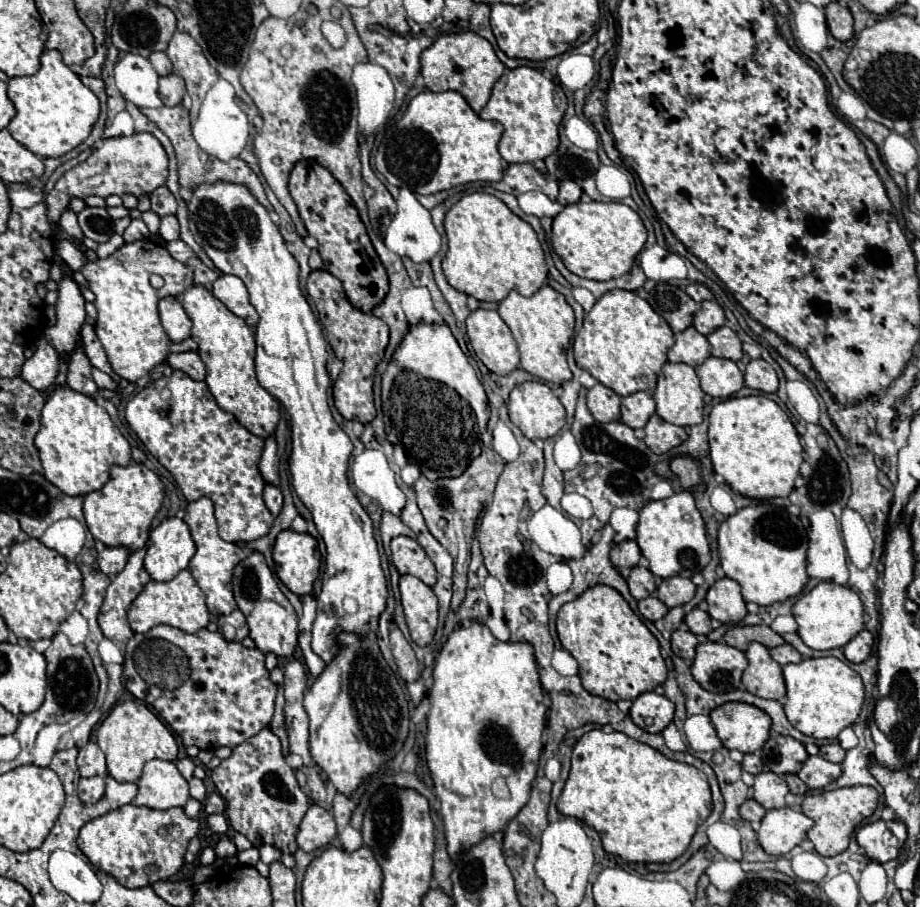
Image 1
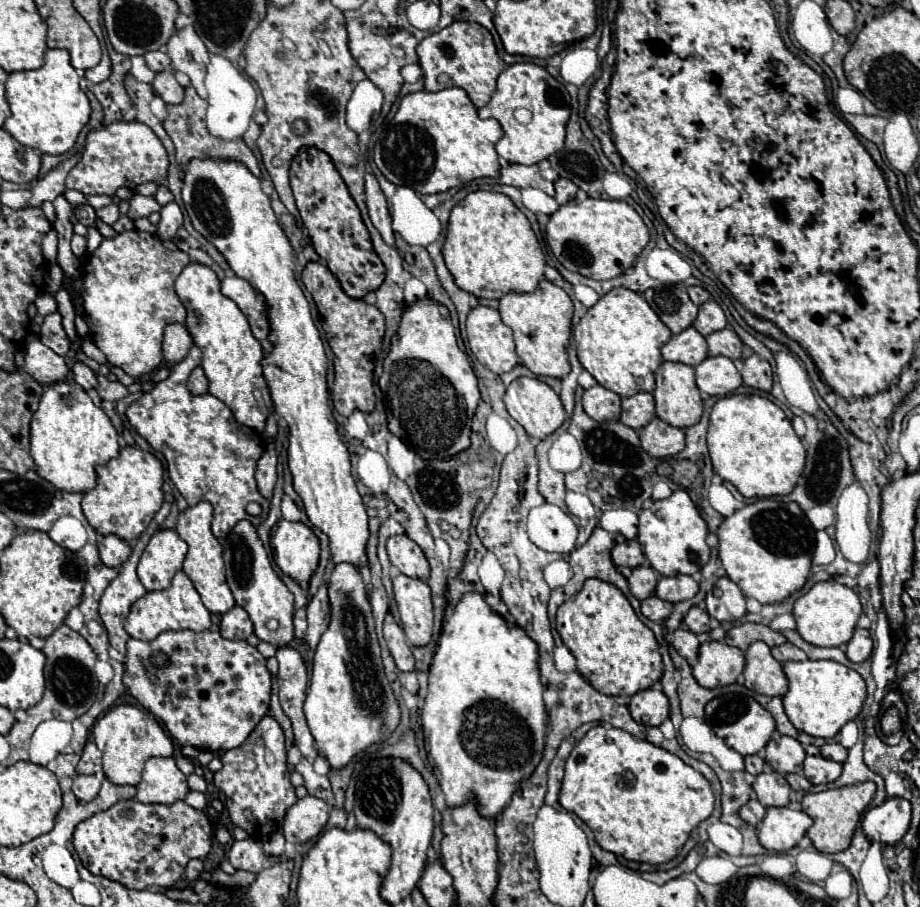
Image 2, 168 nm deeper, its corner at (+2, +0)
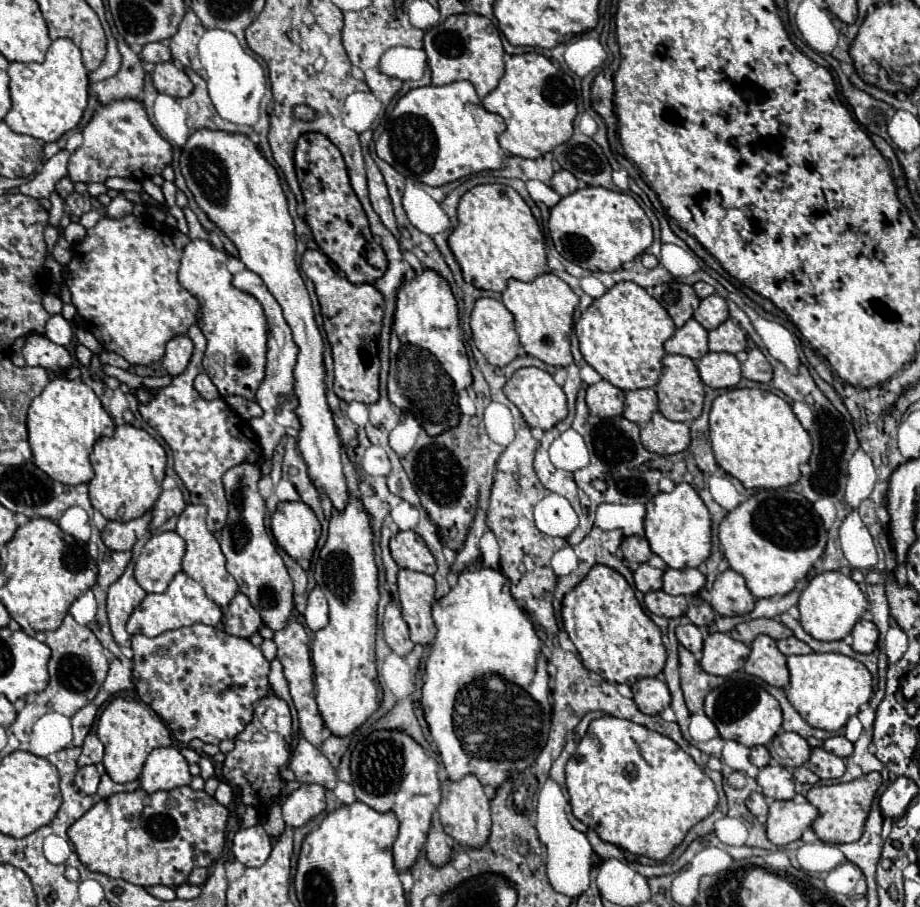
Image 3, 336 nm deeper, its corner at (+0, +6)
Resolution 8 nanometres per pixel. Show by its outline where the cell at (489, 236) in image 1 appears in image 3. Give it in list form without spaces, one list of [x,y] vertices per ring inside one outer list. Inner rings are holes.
[[[479,184],[467,190],[459,200],[457,214],[459,224],[449,236],[449,248],[461,264],[467,284],[503,292],[509,278],[533,282],[537,276],[549,272],[539,224],[527,202],[511,186]]]

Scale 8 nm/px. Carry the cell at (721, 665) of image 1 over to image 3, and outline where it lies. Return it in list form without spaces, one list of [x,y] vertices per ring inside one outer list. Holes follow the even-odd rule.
[[[715,632],[705,638],[701,668],[713,676],[729,676],[743,668],[749,652],[747,644]]]

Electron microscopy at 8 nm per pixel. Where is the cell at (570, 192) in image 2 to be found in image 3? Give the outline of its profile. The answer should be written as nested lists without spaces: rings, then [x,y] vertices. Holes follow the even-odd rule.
[[[559,170],[559,172],[553,174],[553,184],[551,186],[559,196],[567,196],[567,194],[577,190],[577,178],[567,170]]]

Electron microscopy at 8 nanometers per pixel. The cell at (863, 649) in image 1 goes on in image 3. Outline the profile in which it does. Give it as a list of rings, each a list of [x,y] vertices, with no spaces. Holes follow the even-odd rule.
[[[859,620],[851,632],[853,636],[853,642],[851,642],[851,648],[855,652],[861,652],[861,654],[869,654],[877,648],[877,640],[879,640],[879,630],[873,622],[867,622],[867,620]]]

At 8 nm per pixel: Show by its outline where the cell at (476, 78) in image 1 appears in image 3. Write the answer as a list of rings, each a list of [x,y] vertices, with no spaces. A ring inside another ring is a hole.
[[[455,14],[445,22],[429,28],[425,32],[425,52],[431,68],[431,80],[435,86],[445,86],[457,80],[467,80],[475,86],[479,98],[485,98],[491,90],[497,88],[505,64],[503,64],[503,46],[499,30],[493,22],[479,14]]]

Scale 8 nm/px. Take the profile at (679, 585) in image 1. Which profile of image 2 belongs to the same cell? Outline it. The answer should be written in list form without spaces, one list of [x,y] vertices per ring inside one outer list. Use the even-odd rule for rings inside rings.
[[[677,574],[677,576],[671,576],[671,578],[661,578],[655,594],[661,600],[675,604],[675,602],[681,602],[681,600],[693,598],[697,594],[697,590],[699,590],[699,584],[691,576]]]

